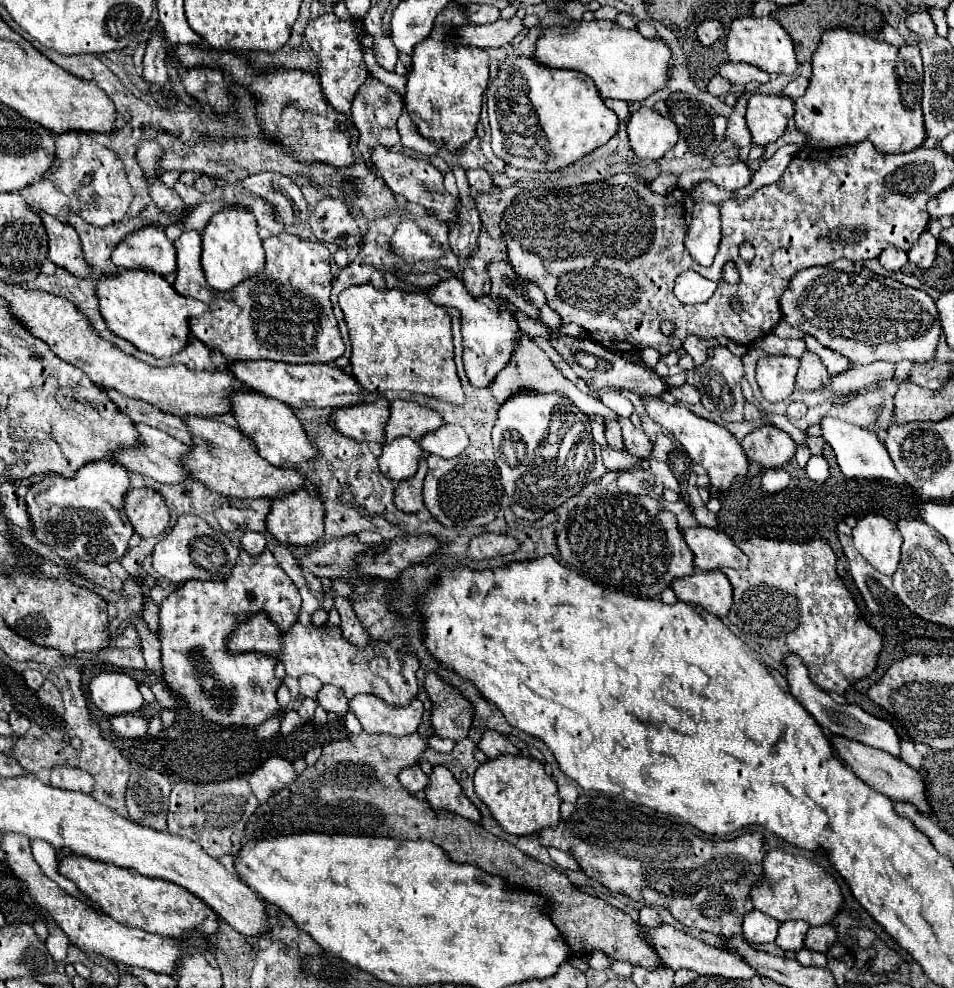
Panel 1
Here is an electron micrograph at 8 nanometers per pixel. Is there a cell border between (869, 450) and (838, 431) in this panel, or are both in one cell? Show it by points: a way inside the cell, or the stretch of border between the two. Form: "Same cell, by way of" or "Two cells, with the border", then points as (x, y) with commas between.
Same cell, by way of (848, 443)

